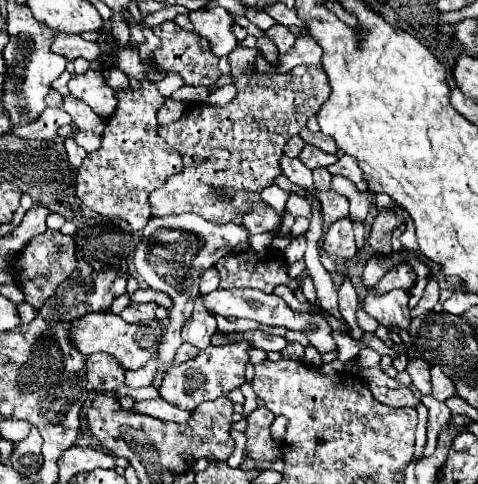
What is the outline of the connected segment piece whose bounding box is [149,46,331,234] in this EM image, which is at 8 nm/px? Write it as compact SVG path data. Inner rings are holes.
M237 46L227 56L231 64L231 80L237 88L235 98L227 106L215 108L204 103L195 104L194 107L191 105L187 107L187 116L183 114L175 124L159 126L159 136L181 154L183 172L169 178L163 188L151 194L149 200L153 216L195 212L213 224L239 222L239 226L247 226L249 234L265 234L279 224L281 216L261 200L261 192L263 188L271 186L273 180L281 174L279 160L285 144L291 136L299 134L305 128L307 118L319 112L323 102L329 98L331 88L327 82L327 74L321 70L321 66L299 66L299 78L295 72L281 74L281 72L253 70L253 74L247 74L255 64L257 56L261 56L257 48L241 48L241 46Z

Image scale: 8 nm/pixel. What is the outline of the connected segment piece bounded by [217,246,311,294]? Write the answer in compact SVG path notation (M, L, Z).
M251 246L237 252L237 254L229 254L225 256L219 264L217 264L217 270L221 274L221 282L219 282L219 288L257 288L257 290L263 290L265 294L271 294L275 286L279 284L285 284L289 286L293 292L299 290L303 284L301 284L301 278L303 276L311 276L309 272L303 272L301 276L297 278L291 278L289 272L287 272L287 262L283 258L283 254L275 248L265 248L263 252L257 252L253 250Z

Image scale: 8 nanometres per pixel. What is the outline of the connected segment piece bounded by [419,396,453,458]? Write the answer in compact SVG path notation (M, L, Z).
M421 396L419 402L429 410L429 420L427 420L427 444L425 444L425 450L421 454L421 458L429 458L433 452L435 452L435 446L437 446L437 438L441 434L443 428L449 430L449 422L453 418L451 410L443 404L443 402L437 402L433 400L431 396Z

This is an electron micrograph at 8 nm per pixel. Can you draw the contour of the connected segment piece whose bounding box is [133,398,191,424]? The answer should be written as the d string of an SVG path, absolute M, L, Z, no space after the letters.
M141 400L141 402L135 402L133 406L133 412L139 412L139 414L147 414L147 416L153 416L153 418L159 418L159 420L169 420L169 422L187 422L189 420L189 412L185 410L179 410L175 406L171 406L169 402L165 400Z

